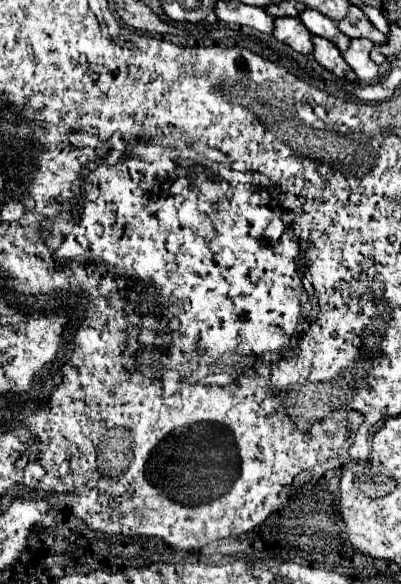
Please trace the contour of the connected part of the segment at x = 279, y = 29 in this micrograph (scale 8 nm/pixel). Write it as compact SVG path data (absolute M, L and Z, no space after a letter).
M274 18L274 38L298 54L310 54L310 32L298 18Z

